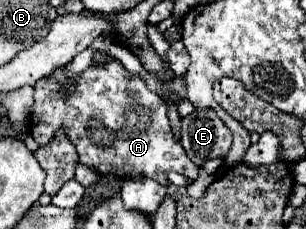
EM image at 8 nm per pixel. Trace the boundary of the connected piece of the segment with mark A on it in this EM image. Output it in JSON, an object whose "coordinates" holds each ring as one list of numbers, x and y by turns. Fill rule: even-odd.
{"coordinates":[[106,57,104,63,92,63,84,73,74,73,68,69,56,69,50,77,36,81,34,85,34,111,30,117,32,137,38,145,48,145,50,139,56,137,60,129,68,135,68,139,76,145,78,163,96,169,98,173,112,173,118,177,150,177,162,185,166,185,166,171,182,173,186,179,198,177,198,167,186,157,180,143,174,141,170,133,170,121,166,115,166,103,146,87,146,81,140,75,132,75,124,69,120,61,114,57]]}

